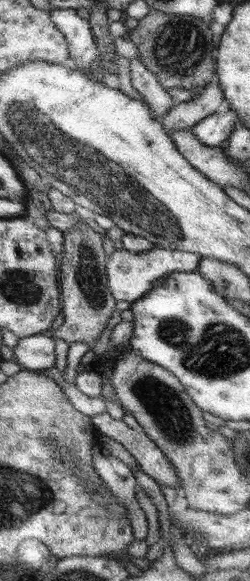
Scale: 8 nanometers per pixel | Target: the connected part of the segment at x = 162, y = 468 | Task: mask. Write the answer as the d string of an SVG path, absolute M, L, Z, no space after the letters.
M108 412L92 417L91 422L94 430L125 447L136 459L142 472L162 485L180 488L180 479L175 474L171 462L144 432L130 428L124 421L112 418Z

